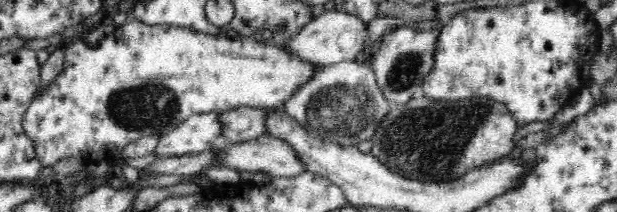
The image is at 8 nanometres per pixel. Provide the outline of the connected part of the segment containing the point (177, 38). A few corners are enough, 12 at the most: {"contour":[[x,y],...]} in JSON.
{"contour":[[123,23],[61,47],[23,118],[45,167],[192,114],[275,109],[323,65]]}

